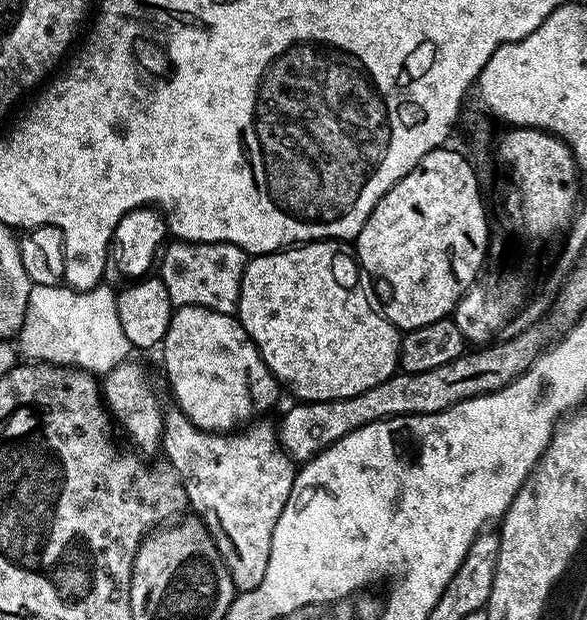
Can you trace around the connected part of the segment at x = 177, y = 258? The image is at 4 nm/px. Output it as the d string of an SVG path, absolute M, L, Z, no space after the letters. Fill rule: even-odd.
M175 239L163 249L158 276L165 284L173 307L200 306L235 315L239 306L240 284L243 283L244 268L249 259L246 250L227 242L188 242Z

